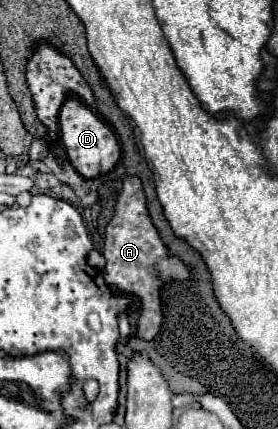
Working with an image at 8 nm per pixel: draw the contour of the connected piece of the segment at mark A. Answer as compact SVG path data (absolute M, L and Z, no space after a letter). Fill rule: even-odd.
M124 177L122 181L122 191L114 207L114 217L110 219L106 227L104 257L106 257L106 267L102 273L104 273L106 283L114 283L122 293L136 295L140 301L142 311L138 317L138 335L146 341L156 339L162 327L160 289L164 287L166 281L172 281L172 279L192 281L192 271L182 259L172 255L166 249L164 241L160 239L148 215L146 197L144 197L142 183L138 177Z

